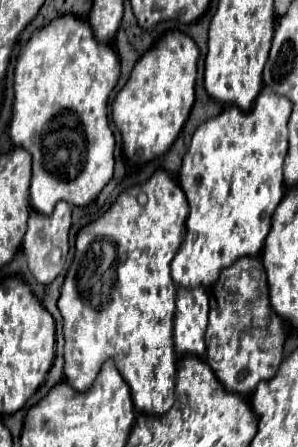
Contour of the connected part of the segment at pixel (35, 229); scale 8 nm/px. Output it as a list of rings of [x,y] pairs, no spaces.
[[[59,202],[53,214],[37,214],[31,212],[27,232],[23,238],[23,252],[29,262],[29,270],[39,284],[51,284],[63,270],[67,252],[69,252],[69,230],[71,230],[71,206],[67,202]]]

